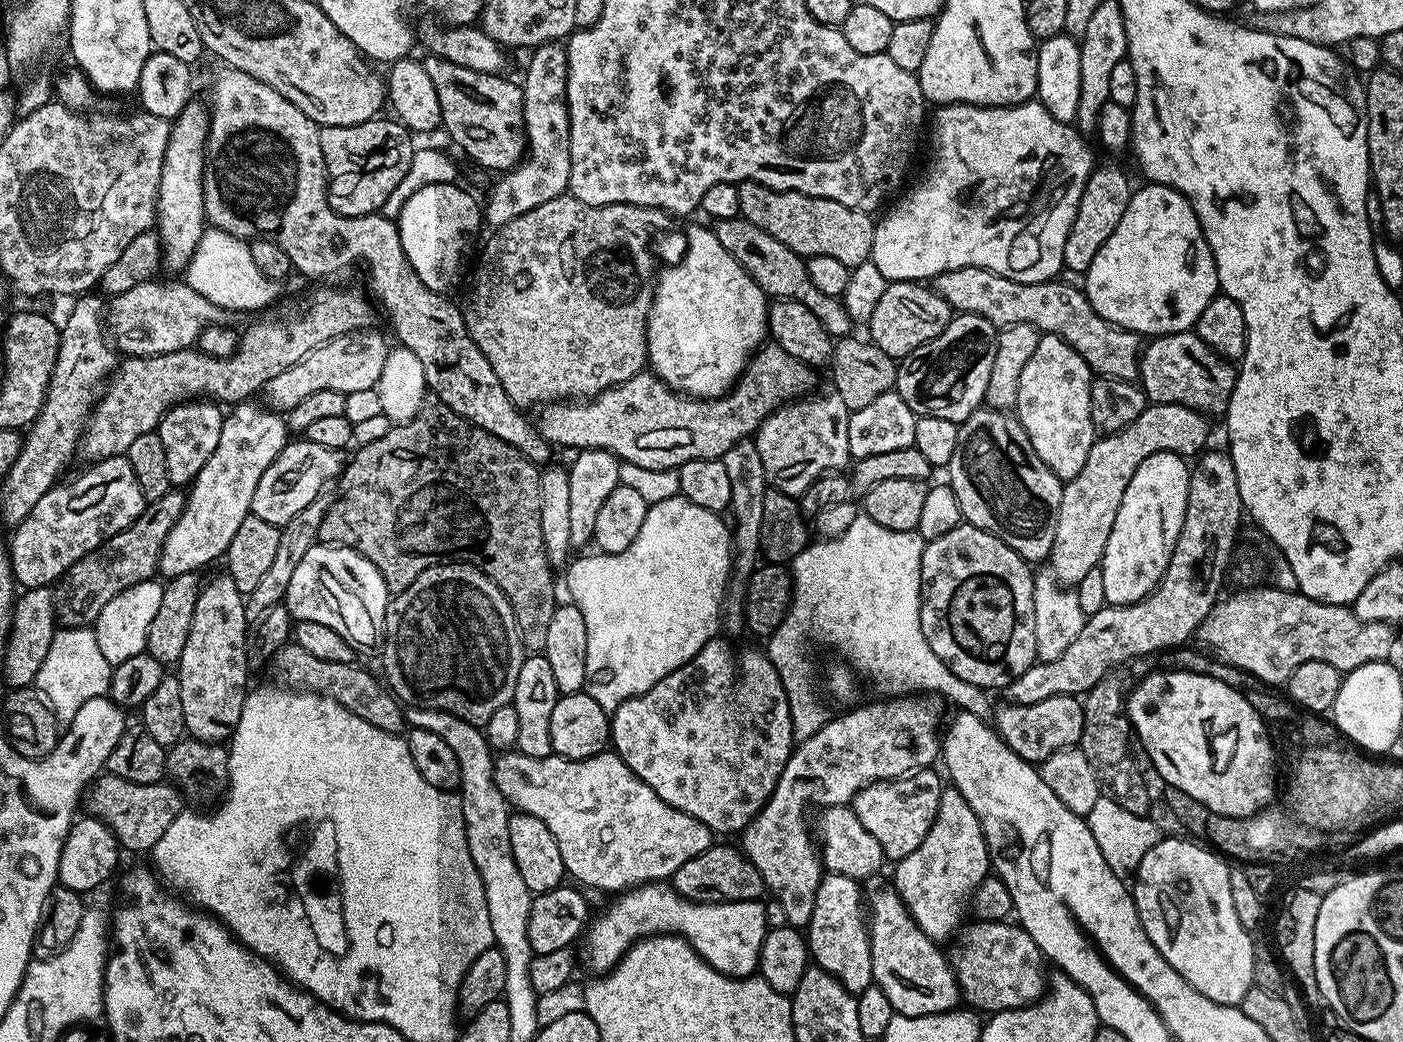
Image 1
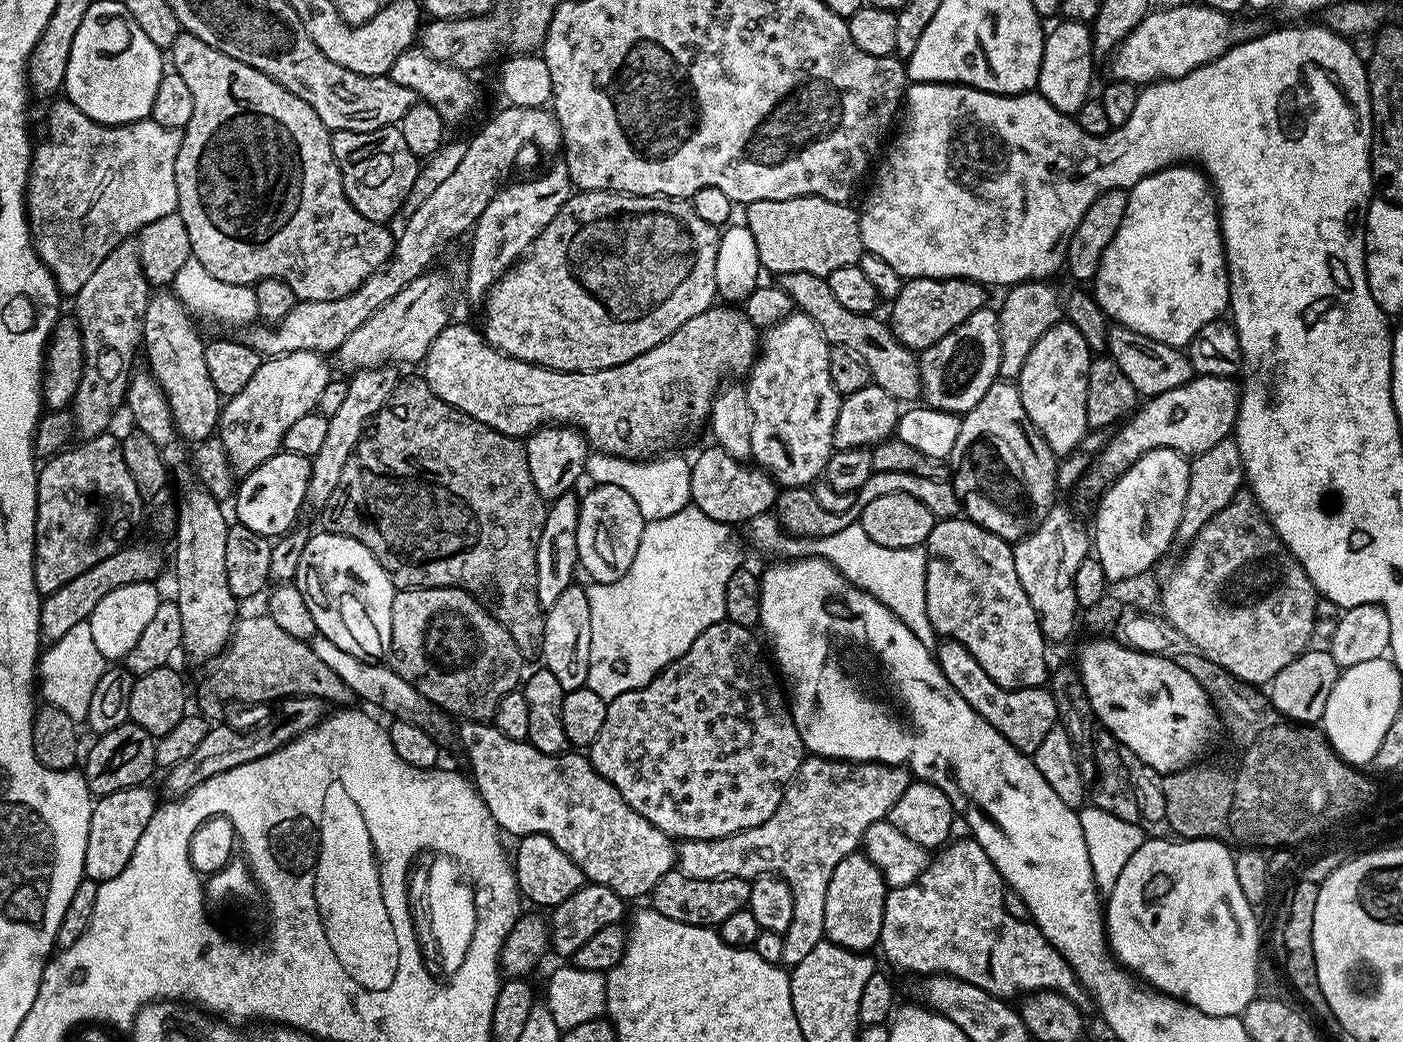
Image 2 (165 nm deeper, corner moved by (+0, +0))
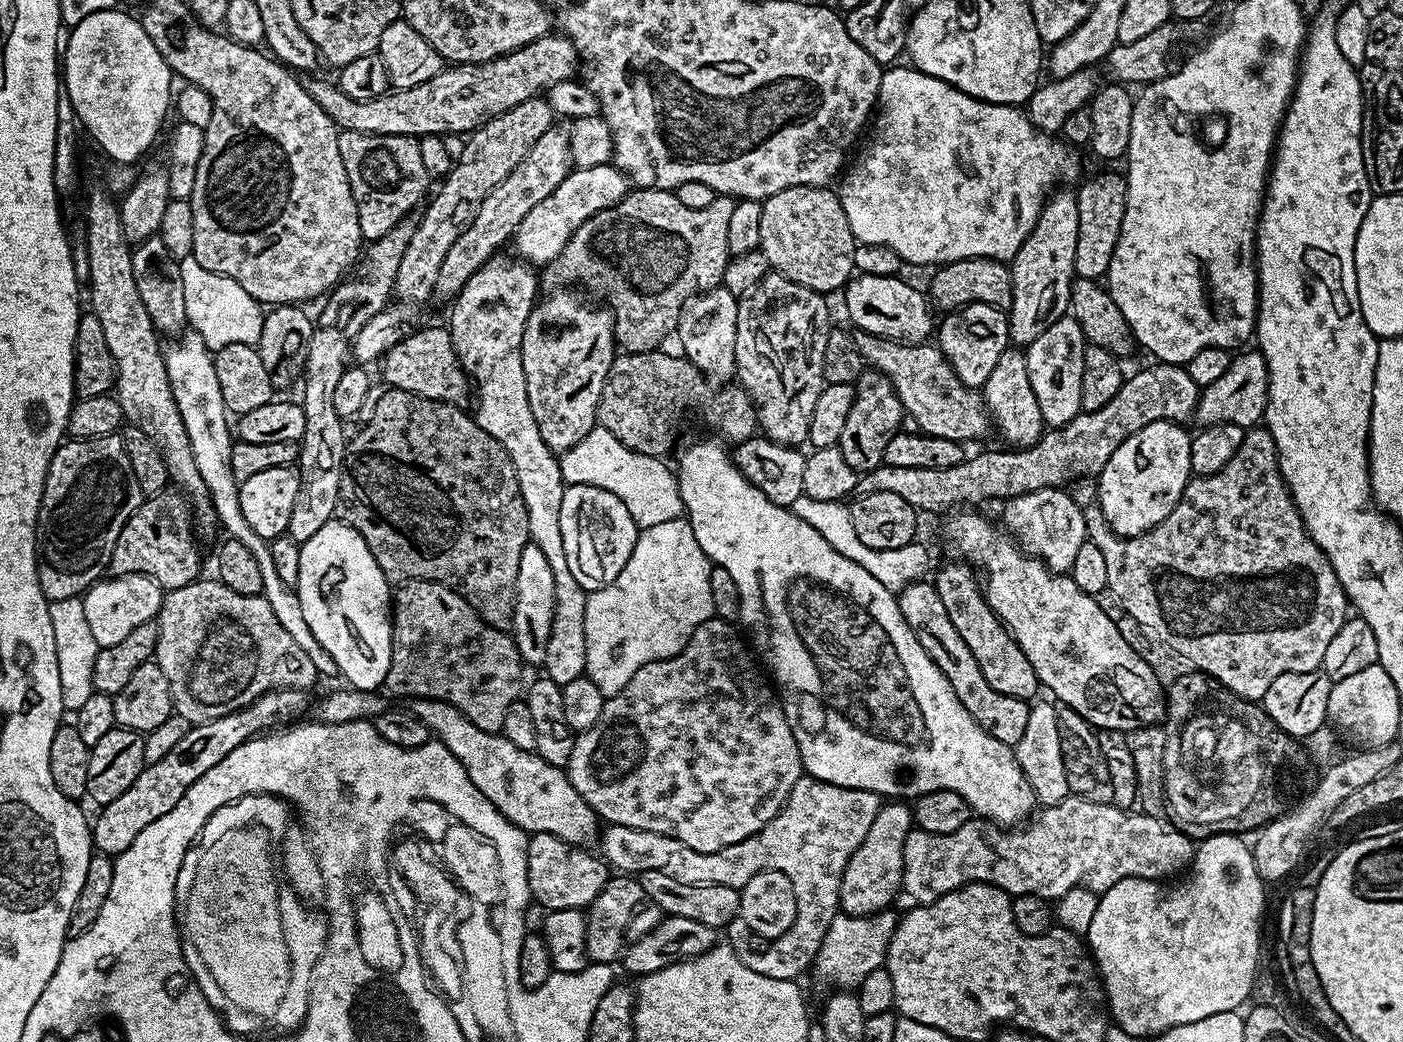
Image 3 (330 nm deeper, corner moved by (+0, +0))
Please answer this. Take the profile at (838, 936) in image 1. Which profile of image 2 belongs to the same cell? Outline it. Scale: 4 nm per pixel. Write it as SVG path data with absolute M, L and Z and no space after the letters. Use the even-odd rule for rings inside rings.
M857 850L842 858L842 862L834 866L830 886L826 886L826 939L851 952L867 953L872 950L868 948L875 949L880 942L884 900L889 891L888 885L884 883L883 872L878 866L874 866L874 862L870 862L863 851Z

